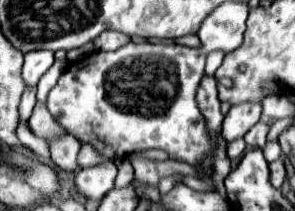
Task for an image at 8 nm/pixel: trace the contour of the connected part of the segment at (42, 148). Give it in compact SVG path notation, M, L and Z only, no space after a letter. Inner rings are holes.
M19 123L19 129L17 129L17 135L19 135L19 141L21 141L27 149L31 149L31 151L33 151L35 155L39 155L43 161L51 163L51 151L49 151L47 141L35 137L35 135L31 133L31 129L25 127L25 125L21 125L21 123Z

